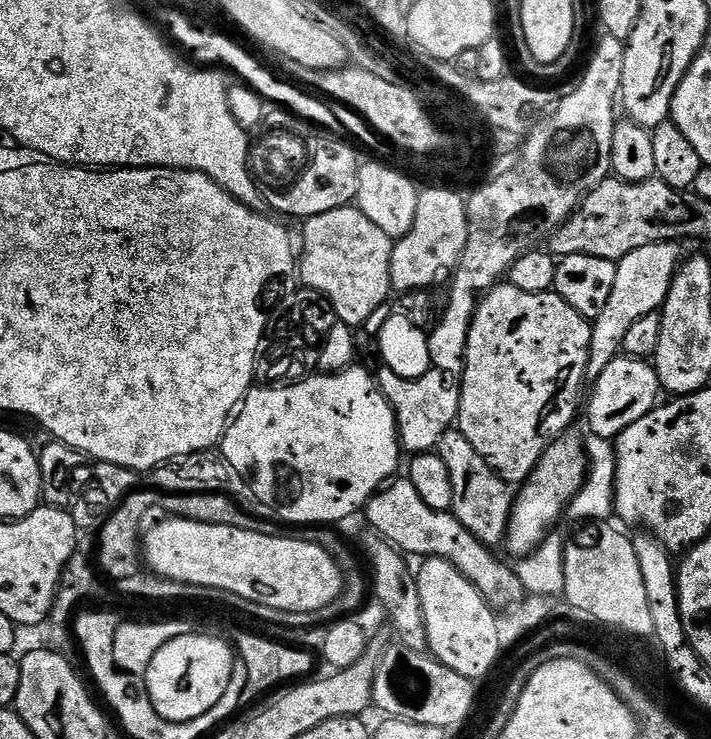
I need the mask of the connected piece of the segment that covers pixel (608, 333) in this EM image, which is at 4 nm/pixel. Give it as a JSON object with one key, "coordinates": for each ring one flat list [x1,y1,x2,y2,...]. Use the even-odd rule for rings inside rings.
{"coordinates":[[676,242,651,244,642,246,642,250,630,250,616,265,614,274,614,291,606,301,602,314,592,324,592,341,590,342,590,362,588,376,595,378,614,362,614,358,621,355,626,334,638,318,646,318,646,314,659,312,666,302,666,294,670,290,676,271,680,269,682,255,681,245]]}

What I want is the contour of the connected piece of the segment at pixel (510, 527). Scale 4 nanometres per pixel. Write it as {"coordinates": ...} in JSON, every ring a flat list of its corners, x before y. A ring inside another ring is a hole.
{"coordinates":[[569,430,554,441,542,454,538,466,519,485,506,517,506,545,516,558,529,556,553,531,552,528,568,511,568,505,582,490,588,478,588,449,585,437]]}

